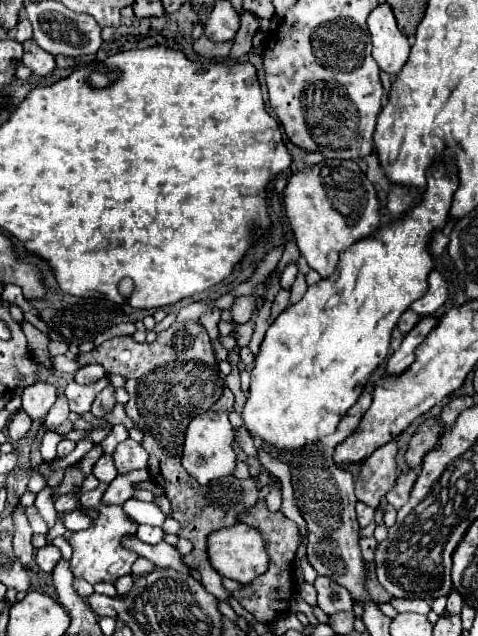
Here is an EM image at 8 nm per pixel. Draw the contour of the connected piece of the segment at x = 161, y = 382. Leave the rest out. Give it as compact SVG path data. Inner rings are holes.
M175 321L167 331L161 331L153 343L137 343L133 337L115 337L89 353L79 353L77 361L81 365L99 363L109 375L117 373L125 377L125 391L129 393L125 413L133 419L135 427L143 431L141 445L149 453L149 477L155 485L163 487L171 501L171 517L183 525L179 537L193 543L193 551L185 557L185 563L199 571L209 593L219 601L229 601L231 593L223 587L223 577L209 563L207 537L213 531L237 525L239 513L251 509L259 499L259 489L253 477L237 479L233 475L213 481L211 485L199 485L181 465L187 425L193 417L211 409L223 393L223 379L205 327L195 321Z

